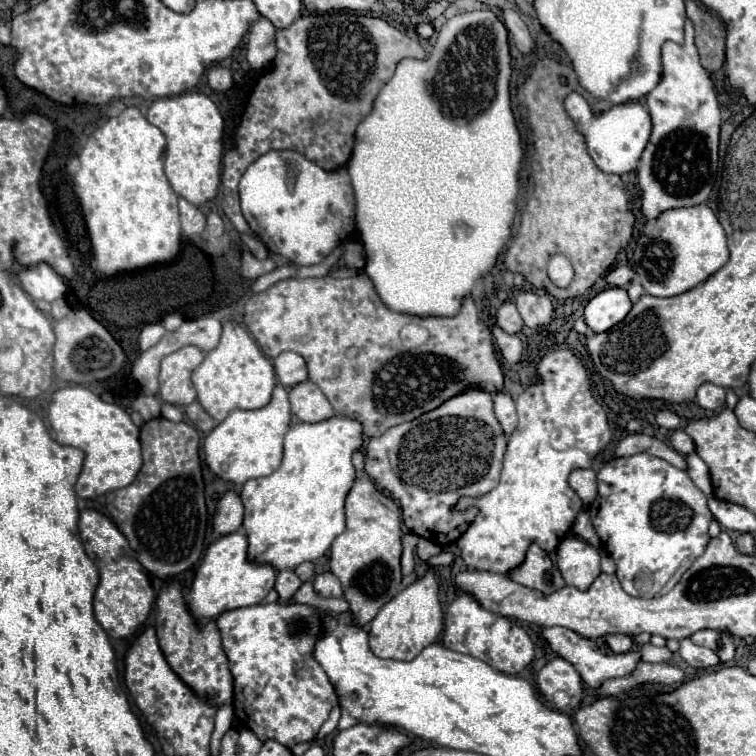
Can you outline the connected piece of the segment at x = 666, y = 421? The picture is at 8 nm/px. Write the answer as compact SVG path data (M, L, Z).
M661 410L661 412L657 412L655 418L657 418L657 424L667 428L667 430L679 428L679 416L675 412L671 412L671 410Z

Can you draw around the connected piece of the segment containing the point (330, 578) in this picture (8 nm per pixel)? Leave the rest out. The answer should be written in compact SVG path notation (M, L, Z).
M331 572L317 574L315 580L313 580L313 586L315 586L315 592L317 592L319 596L325 596L325 598L329 598L329 596L339 598L339 596L343 594L341 582L337 582L337 576L331 574Z

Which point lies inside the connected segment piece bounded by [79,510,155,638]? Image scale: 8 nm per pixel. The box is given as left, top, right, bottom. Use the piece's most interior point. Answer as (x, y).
(124, 597)

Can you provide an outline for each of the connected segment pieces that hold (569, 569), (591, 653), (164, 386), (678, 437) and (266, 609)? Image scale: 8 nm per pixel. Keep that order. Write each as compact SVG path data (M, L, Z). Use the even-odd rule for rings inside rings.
M577 536L565 538L557 548L557 566L563 580L571 586L577 586L579 590L587 590L597 574L601 574L599 560L599 548Z
M561 626L543 628L543 636L561 658L569 660L575 666L575 670L581 674L583 682L591 688L599 688L609 678L623 678L623 676L633 674L633 670L641 662L641 654L637 650L629 650L629 652L623 652L623 654L611 654L609 656L609 654L601 652L593 640L587 640L587 638L579 636L577 632L569 630L569 628L561 628Z
M185 346L161 360L161 400L175 404L175 406L187 406L191 404L197 394L191 384L193 370L203 362L203 352L197 346Z
M675 430L671 434L671 446L679 452L679 454L691 454L695 450L693 440L683 432L683 430Z
M257 604L257 606L249 606L249 608L235 608L235 610L227 610L227 612L221 612L221 616L215 620L219 630L221 630L221 638L223 638L223 648L225 648L225 654L229 658L229 668L231 668L231 674L233 674L233 680L235 680L235 692L233 692L233 708L235 708L235 716L237 720L247 726L249 730L253 730L263 742L269 738L269 740L277 740L279 744L283 744L285 748L293 748L295 744L299 742L309 742L315 738L315 734L319 732L321 724L329 718L329 712L331 708L337 704L337 694L327 678L327 674L323 672L323 668L315 662L313 658L313 646L315 646L315 640L321 636L321 620L319 620L319 610L311 608L311 606L305 606L305 604Z

